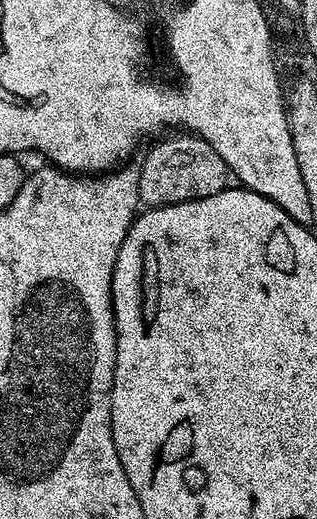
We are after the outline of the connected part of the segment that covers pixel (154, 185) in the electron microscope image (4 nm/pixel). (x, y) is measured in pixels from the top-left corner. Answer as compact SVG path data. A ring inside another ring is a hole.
M173 134L170 140L158 139L153 149L145 156L145 161L139 164L139 201L145 208L162 208L179 202L191 202L195 198L211 198L211 194L219 194L231 180L229 167L215 154L208 142L196 134Z

